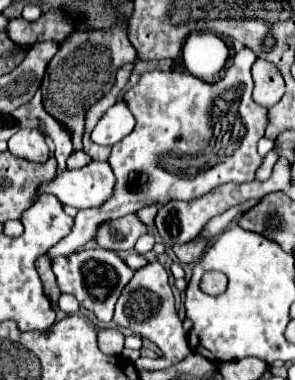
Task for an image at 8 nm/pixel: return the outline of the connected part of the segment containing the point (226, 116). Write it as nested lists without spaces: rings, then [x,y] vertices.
[[[240,49],[230,67],[226,69],[226,75],[218,79],[216,83],[198,81],[198,77],[190,77],[190,73],[180,71],[148,71],[140,77],[140,81],[124,95],[124,101],[128,103],[132,115],[136,117],[136,127],[130,135],[126,135],[118,145],[112,147],[112,155],[108,159],[114,175],[116,175],[116,187],[114,197],[106,201],[98,209],[86,209],[78,211],[76,223],[68,237],[58,241],[46,255],[50,261],[56,257],[70,257],[70,253],[82,249],[88,241],[92,241],[98,225],[106,221],[114,221],[118,217],[130,215],[140,211],[148,205],[166,205],[172,199],[198,199],[218,185],[224,183],[248,183],[254,181],[254,173],[258,165],[262,163],[262,157],[256,153],[258,141],[264,137],[264,129],[268,125],[268,109],[254,103],[252,99],[252,75],[250,69],[256,61],[256,53],[252,49]]]

